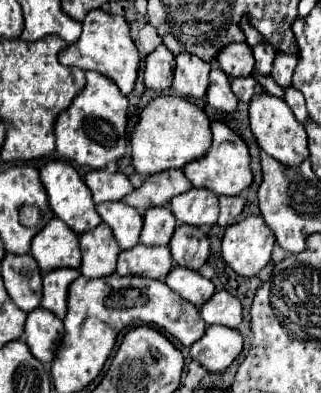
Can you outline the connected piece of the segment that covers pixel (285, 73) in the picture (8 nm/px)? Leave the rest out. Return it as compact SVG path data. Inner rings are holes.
M279 54L277 60L273 62L273 70L271 70L271 76L275 78L275 82L285 88L291 84L291 76L293 76L293 70L295 70L295 62L291 62L293 58L291 56L285 56L285 54Z

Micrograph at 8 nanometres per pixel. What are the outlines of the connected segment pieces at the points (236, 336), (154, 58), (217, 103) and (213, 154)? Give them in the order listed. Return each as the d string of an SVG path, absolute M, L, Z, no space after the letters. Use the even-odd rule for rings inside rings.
M207 326L205 334L191 346L189 354L207 372L223 372L243 350L243 338L237 330L225 326Z
M157 46L147 58L145 58L145 86L153 90L165 90L171 86L173 80L173 66L175 56L173 52L167 52L167 48Z
M219 66L211 68L209 74L209 88L205 94L205 100L209 106L221 110L221 112L233 112L237 108L237 98L231 92L231 84L229 78L225 76L223 70L219 70Z
M213 122L211 130L213 130L213 142L211 142L207 154L189 162L183 168L183 174L187 176L187 180L191 180L191 184L195 188L207 188L207 190L215 192L217 196L241 194L253 182L253 174L251 174L251 168L249 168L247 144L239 134L235 134L223 122Z

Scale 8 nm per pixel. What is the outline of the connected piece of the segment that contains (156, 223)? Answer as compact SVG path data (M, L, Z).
M149 208L143 216L143 232L141 232L141 244L147 246L165 246L169 244L173 230L175 230L175 216L169 208Z

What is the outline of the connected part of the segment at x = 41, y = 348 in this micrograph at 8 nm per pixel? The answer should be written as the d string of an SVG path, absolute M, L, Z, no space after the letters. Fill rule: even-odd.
M39 306L33 312L29 312L23 338L31 354L43 364L49 364L63 338L63 320Z

